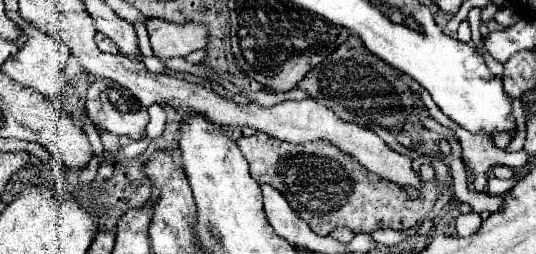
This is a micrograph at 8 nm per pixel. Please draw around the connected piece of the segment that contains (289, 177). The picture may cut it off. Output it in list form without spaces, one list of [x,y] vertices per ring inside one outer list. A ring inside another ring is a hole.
[[[257,132],[253,136],[239,138],[237,146],[249,162],[251,178],[259,184],[265,182],[277,188],[287,198],[289,206],[319,236],[327,236],[337,226],[347,226],[355,234],[373,232],[379,228],[411,228],[427,218],[437,200],[433,186],[435,174],[428,164],[422,165],[423,186],[419,188],[419,196],[411,198],[399,184],[369,172],[357,162],[357,158],[323,140],[289,144]]]

